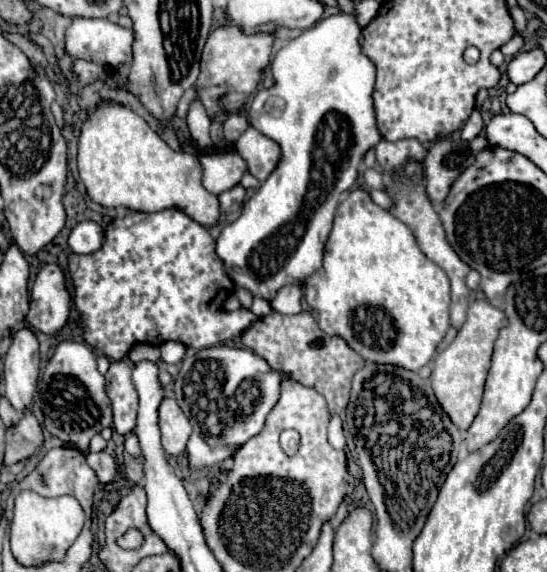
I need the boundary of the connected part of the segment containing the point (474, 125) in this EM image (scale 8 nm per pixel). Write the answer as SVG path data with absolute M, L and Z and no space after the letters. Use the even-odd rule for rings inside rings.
M475 110L475 112L469 116L469 120L467 120L467 124L465 124L463 132L461 132L461 138L463 138L463 140L473 140L475 136L481 134L481 130L483 130L483 118L481 118L481 112Z

